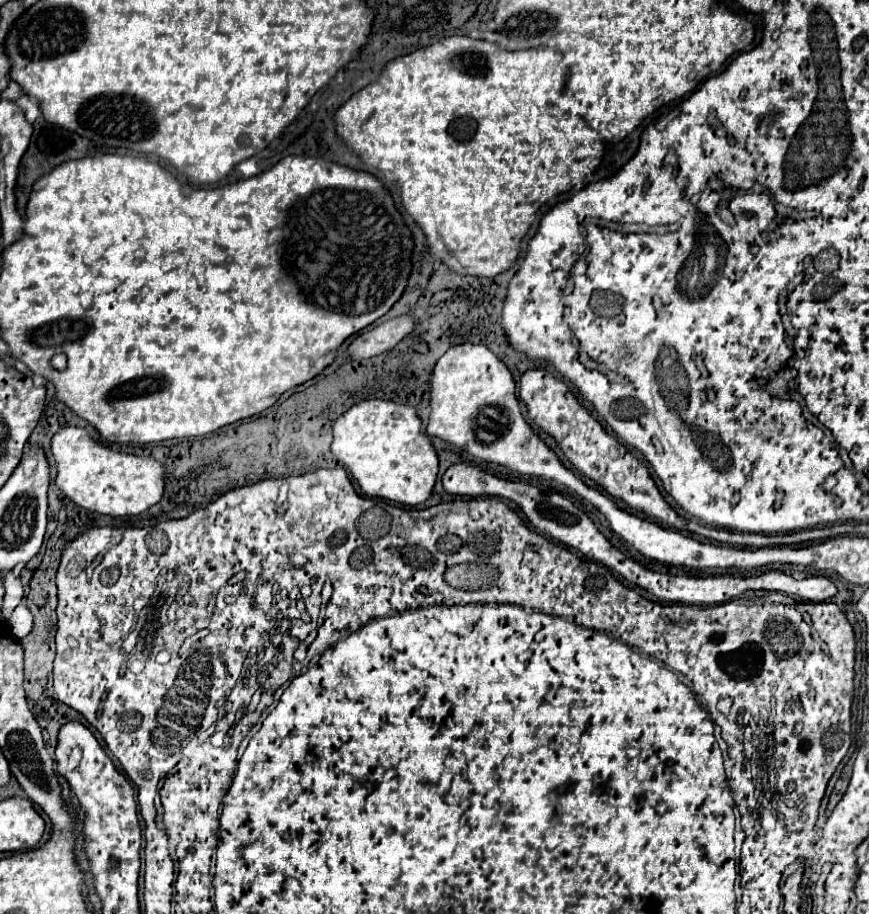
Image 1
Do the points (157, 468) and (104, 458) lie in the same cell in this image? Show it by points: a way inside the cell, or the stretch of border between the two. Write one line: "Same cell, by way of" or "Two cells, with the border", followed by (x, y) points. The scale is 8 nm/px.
Same cell, by way of (123, 457), (108, 465)

